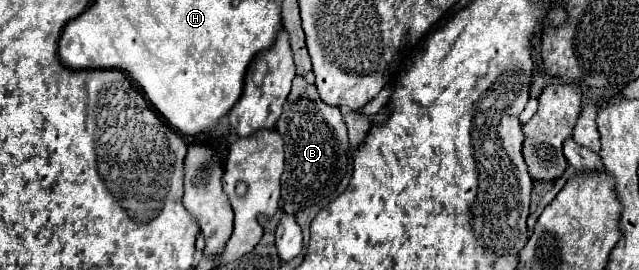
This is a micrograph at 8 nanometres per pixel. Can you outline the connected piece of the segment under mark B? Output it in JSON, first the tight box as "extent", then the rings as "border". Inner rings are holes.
{"extent":[276,77,348,213],"border":[[[294,77],[292,91],[286,99],[276,131],[282,135],[286,145],[286,169],[282,173],[282,207],[286,213],[296,213],[322,201],[336,189],[336,185],[344,177],[348,167],[346,123],[338,107],[324,105],[314,85],[308,85],[302,77]]]}

